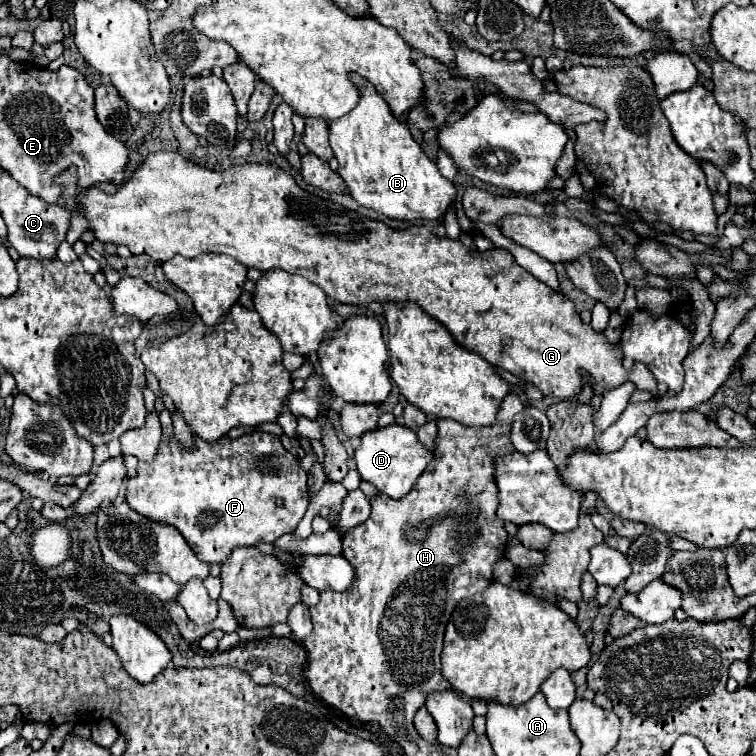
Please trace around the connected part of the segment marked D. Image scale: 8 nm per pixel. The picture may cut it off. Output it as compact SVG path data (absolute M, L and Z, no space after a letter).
M399 424L365 432L361 436L359 448L355 450L355 466L361 474L361 480L373 484L381 494L387 494L389 498L405 496L413 488L417 476L425 470L431 458L433 452L419 442L417 434L411 428Z

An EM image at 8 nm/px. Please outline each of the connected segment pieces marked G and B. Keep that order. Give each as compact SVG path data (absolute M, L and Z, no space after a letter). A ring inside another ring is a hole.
M161 150L149 154L115 194L105 194L93 186L77 190L75 168L67 168L67 172L55 182L63 188L63 198L75 202L79 216L87 220L87 230L93 232L97 240L115 246L129 246L133 254L145 252L153 260L167 262L175 254L195 258L203 252L217 252L239 260L245 268L257 268L261 272L283 268L291 274L299 274L323 288L331 300L345 304L365 306L369 302L389 300L417 302L429 316L439 320L451 332L451 336L455 336L457 344L463 344L463 348L483 356L489 364L535 384L543 396L549 398L569 400L577 396L583 384L579 368L593 376L595 392L617 388L627 380L637 384L639 390L657 392L657 382L647 366L635 364L633 370L625 370L621 366L621 350L609 344L607 338L595 332L591 326L581 324L573 302L521 268L511 252L503 248L471 252L459 240L429 234L425 226L395 230L381 220L359 220L357 212L299 188L293 176L281 170L277 164L229 166L223 184L221 172L207 170L179 156L177 152ZM503 344L509 346L509 354L501 354Z
M351 74L359 88L359 104L339 120L327 120L329 144L339 160L339 174L349 186L349 194L361 206L373 208L397 220L435 220L445 214L455 200L455 186L445 180L439 168L425 156L409 132L409 126L395 120L387 102L361 76Z

